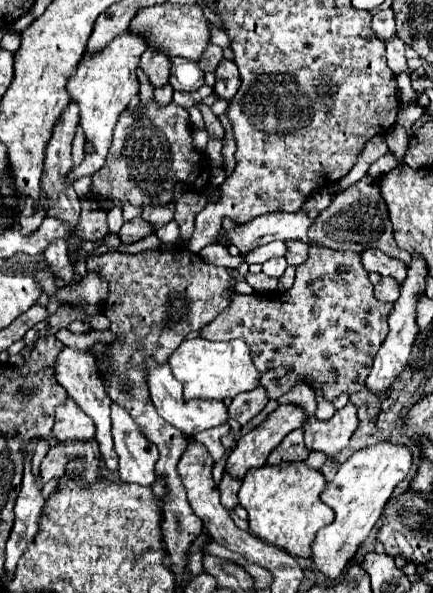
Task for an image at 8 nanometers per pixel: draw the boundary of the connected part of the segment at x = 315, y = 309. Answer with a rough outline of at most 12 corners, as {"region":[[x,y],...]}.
{"region":[[312,245],[290,291],[234,295],[200,331],[244,339],[278,399],[364,387],[392,303],[354,251]]}

